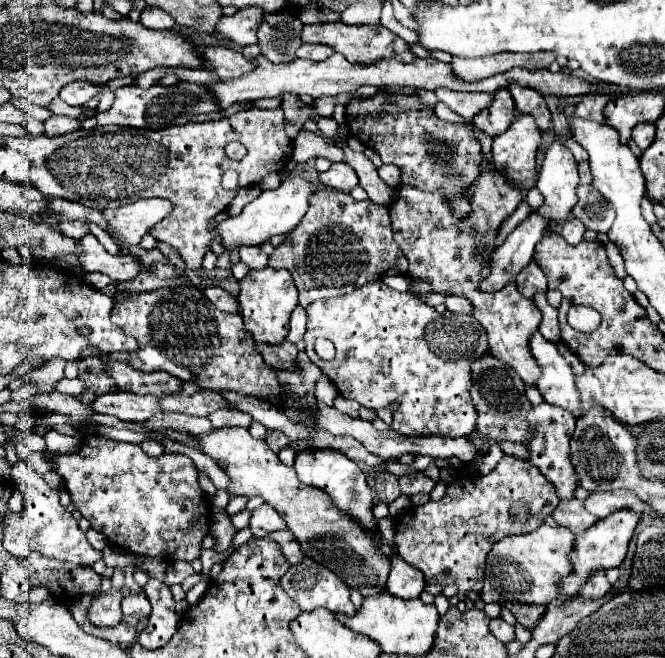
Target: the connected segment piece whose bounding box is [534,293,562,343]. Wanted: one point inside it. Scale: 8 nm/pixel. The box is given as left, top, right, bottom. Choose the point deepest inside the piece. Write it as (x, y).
(550, 329)

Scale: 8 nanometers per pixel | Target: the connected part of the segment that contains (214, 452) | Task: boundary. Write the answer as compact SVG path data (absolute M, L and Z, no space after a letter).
M224 427L198 437L198 443L212 459L226 461L226 475L230 477L228 493L262 497L286 521L288 529L296 535L306 557L322 563L334 571L350 589L362 589L364 597L386 593L390 573L390 559L380 551L380 531L368 531L352 515L340 511L330 495L318 487L302 485L292 467L286 467L266 441L254 439L244 427Z

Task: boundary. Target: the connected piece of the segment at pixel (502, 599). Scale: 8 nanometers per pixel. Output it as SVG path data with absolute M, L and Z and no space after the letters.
M542 525L532 533L526 535L512 535L512 537L504 537L502 541L492 545L492 551L488 553L486 559L486 581L484 581L484 589L480 593L480 597L484 599L484 603L506 603L506 601L514 601L514 603L550 603L558 597L558 583L562 577L568 577L574 567L570 563L570 551L576 545L576 535L570 529L564 527L550 527L550 525Z

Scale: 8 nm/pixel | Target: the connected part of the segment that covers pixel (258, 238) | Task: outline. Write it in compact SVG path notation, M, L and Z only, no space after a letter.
M288 177L278 189L262 191L262 195L250 201L240 215L228 217L218 225L220 245L228 251L240 247L256 247L270 241L270 237L274 235L290 233L290 229L294 229L298 221L306 215L310 193L312 193L312 185L302 177Z

